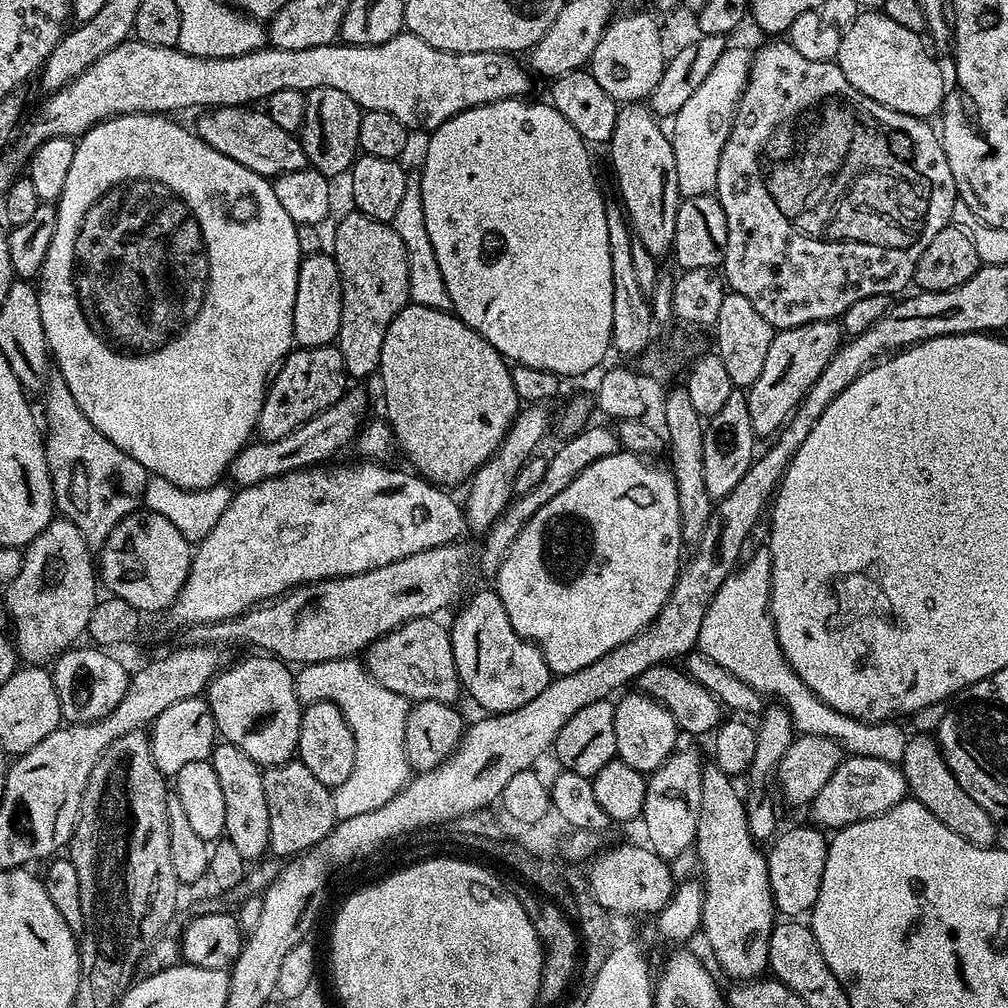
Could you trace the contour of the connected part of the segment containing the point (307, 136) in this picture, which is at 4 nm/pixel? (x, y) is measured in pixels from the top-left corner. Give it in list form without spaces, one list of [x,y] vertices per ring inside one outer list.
[[[315,88],[306,93],[304,101],[306,114],[298,139],[309,165],[329,178],[340,176],[343,172],[345,175],[356,163],[356,157],[360,152],[358,130],[362,110],[354,102],[354,98],[342,94],[342,90]]]

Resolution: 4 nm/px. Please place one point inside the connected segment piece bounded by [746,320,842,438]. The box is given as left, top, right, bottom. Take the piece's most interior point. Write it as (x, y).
(797, 355)

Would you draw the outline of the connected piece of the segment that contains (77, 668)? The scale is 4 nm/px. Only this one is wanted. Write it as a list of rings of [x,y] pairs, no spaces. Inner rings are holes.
[[[73,646],[67,652],[60,653],[51,665],[52,681],[58,690],[60,714],[65,721],[78,724],[91,724],[93,720],[106,718],[118,702],[122,702],[122,694],[126,694],[130,679],[129,669],[124,669],[120,660],[115,660],[111,651],[99,646],[80,648]]]

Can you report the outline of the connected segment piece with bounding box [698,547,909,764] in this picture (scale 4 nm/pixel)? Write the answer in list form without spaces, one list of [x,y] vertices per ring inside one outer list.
[[[767,547],[759,549],[750,562],[739,565],[735,572],[732,572],[726,582],[714,594],[710,606],[706,610],[706,618],[702,618],[702,630],[698,634],[698,651],[706,658],[718,662],[734,678],[742,678],[746,686],[758,690],[765,697],[775,698],[779,703],[787,708],[792,727],[797,733],[809,736],[818,734],[818,738],[830,738],[840,743],[841,749],[847,755],[861,756],[862,758],[882,758],[882,762],[899,764],[902,758],[902,750],[907,742],[909,733],[904,732],[903,723],[900,722],[881,722],[879,724],[869,724],[866,720],[855,720],[838,710],[834,706],[826,706],[802,678],[788,664],[788,659],[782,654],[782,646],[778,642],[776,627],[772,621],[772,607],[770,606],[770,590],[772,589],[772,555],[768,553]]]

